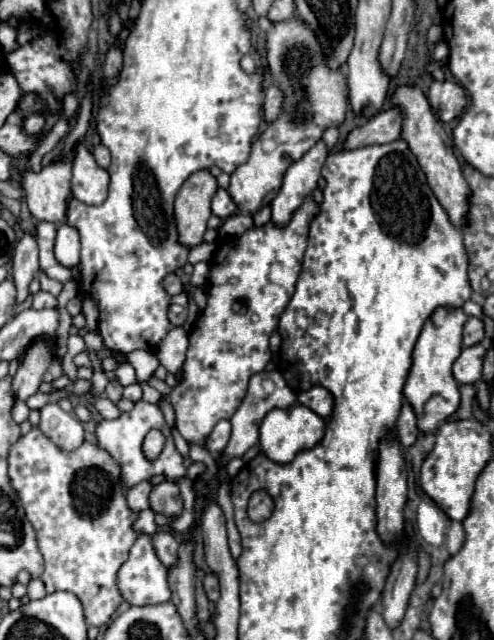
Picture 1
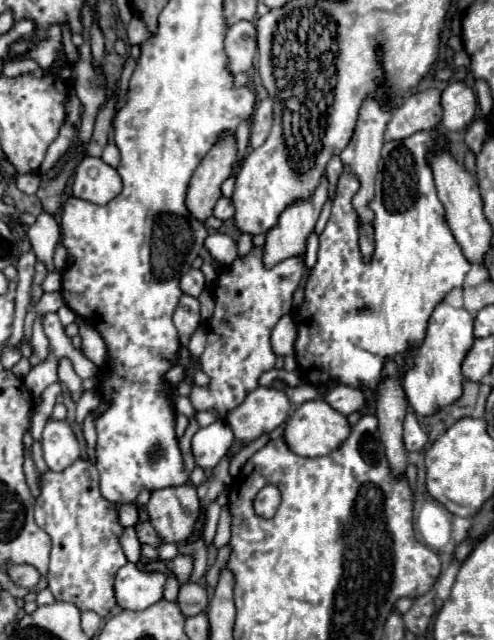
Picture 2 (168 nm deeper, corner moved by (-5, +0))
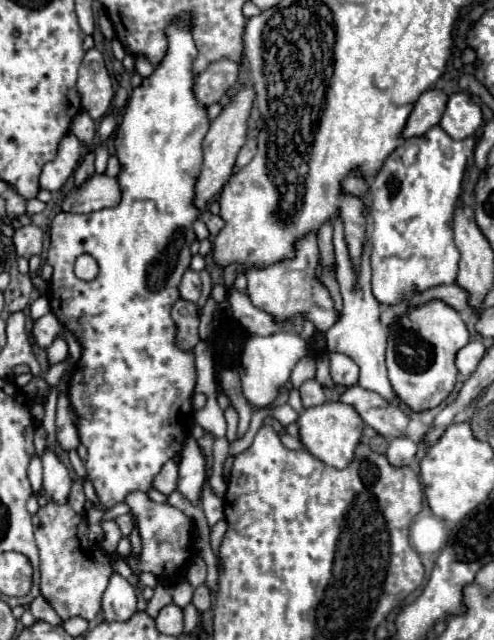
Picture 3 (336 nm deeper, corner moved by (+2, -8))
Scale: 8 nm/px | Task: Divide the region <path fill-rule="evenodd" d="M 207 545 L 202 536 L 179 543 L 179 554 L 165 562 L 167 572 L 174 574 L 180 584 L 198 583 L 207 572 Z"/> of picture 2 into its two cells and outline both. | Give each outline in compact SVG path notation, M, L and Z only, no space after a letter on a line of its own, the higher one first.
M202 536L193 541L179 543L179 554L186 555L192 559L192 573L190 582L198 583L207 572L207 545Z
M178 554L171 561L165 562L167 572L174 574L180 584L189 583L192 571L192 559L186 555Z

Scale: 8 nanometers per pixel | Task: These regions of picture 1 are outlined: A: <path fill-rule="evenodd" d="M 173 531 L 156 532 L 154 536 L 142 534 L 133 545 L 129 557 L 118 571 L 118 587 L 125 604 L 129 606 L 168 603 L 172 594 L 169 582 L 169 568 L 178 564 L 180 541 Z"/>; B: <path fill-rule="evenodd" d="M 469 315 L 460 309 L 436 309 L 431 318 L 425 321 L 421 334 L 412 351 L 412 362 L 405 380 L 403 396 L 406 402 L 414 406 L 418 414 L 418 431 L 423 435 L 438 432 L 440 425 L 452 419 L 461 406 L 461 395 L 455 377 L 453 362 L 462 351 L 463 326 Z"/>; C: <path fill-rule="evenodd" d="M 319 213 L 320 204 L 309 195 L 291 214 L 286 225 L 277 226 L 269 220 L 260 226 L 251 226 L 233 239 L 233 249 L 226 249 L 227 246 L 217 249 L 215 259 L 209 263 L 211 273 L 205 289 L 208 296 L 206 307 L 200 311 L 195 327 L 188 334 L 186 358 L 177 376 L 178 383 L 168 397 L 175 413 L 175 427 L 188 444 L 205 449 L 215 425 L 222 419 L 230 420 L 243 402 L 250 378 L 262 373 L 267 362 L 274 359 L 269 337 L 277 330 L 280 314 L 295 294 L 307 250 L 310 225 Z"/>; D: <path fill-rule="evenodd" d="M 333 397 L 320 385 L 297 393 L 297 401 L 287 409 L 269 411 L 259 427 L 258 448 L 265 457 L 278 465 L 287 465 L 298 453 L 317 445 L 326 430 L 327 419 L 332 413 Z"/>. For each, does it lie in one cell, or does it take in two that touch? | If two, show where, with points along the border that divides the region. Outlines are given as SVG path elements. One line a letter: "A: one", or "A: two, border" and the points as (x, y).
A: two, border (152, 536), (151, 544), (154, 551), (168, 568)
B: one
C: one
D: two, border (295, 402), (304, 404), (326, 419)

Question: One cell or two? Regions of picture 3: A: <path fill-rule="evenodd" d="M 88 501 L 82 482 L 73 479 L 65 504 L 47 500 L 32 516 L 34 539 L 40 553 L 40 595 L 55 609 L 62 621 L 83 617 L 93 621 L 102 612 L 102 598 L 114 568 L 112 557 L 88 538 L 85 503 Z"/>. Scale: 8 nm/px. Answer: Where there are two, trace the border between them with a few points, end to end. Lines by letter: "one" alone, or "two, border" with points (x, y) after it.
A: one

